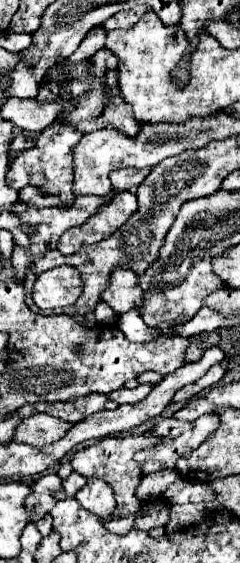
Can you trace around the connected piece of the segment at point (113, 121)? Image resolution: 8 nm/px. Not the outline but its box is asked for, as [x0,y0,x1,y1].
[78,71,140,135]

